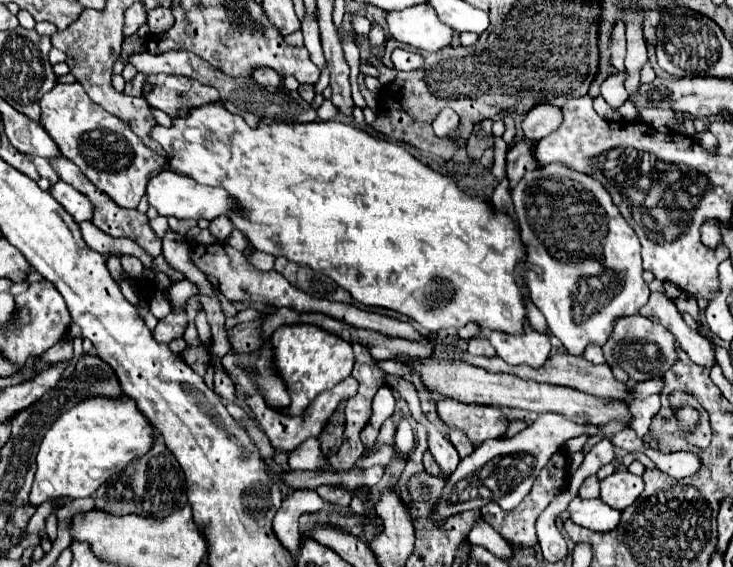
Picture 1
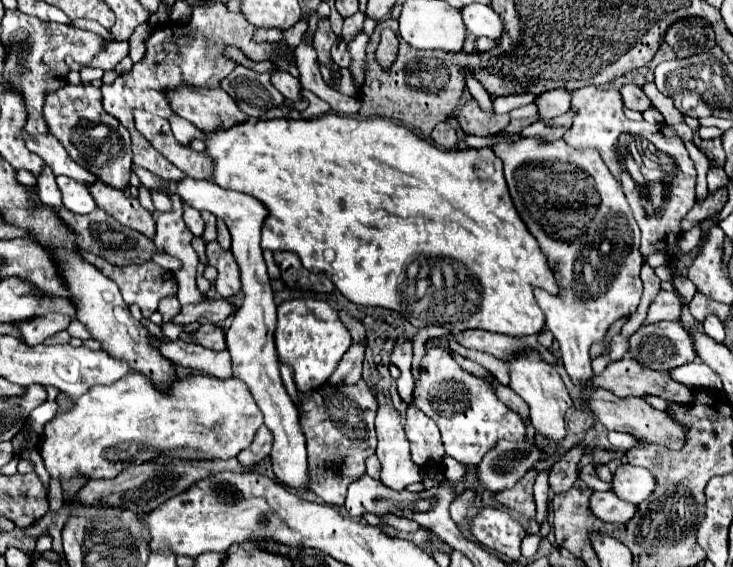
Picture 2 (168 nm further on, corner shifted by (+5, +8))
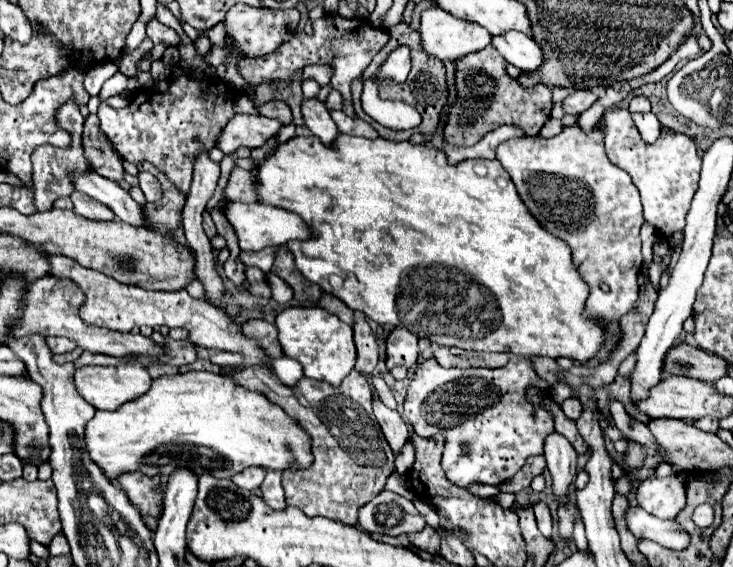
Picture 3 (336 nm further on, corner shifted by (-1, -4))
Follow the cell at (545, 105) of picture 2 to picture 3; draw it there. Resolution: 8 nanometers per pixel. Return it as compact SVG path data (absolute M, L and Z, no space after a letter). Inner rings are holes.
M578 90L574 94L570 94L564 100L564 110L566 114L582 114L584 110L588 110L594 102L598 100L598 94L592 90Z

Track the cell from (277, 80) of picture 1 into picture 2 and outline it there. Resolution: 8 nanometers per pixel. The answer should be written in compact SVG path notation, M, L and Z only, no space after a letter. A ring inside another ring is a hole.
M276 70L272 74L272 84L288 98L288 100L298 100L298 94L300 94L300 80L294 78L292 74L288 72L282 72L282 70Z

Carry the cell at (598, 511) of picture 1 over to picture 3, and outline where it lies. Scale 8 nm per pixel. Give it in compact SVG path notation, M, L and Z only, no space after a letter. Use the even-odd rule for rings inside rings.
M630 506L626 512L628 520L628 530L640 540L654 540L664 548L670 550L684 550L690 546L690 536L688 532L674 520L660 520L656 516L650 516L646 510L640 506Z

